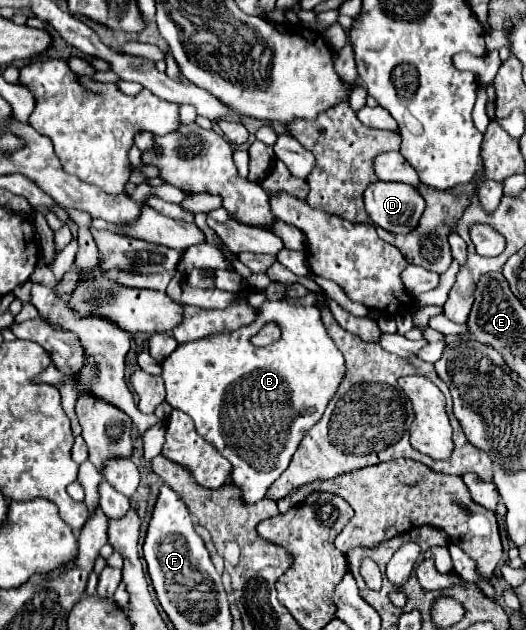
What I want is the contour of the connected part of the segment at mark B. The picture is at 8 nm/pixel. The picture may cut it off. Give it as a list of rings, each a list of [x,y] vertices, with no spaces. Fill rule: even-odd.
[[[267,300],[257,310],[257,319],[249,326],[179,344],[177,350],[161,362],[167,402],[189,414],[197,432],[233,464],[231,484],[241,490],[241,500],[247,504],[261,500],[267,488],[287,470],[299,442],[321,420],[325,406],[345,378],[345,358],[331,342],[321,322],[321,312],[315,306],[293,306],[285,300]],[[269,321],[279,325],[281,338],[269,346],[253,346],[251,336]]]

